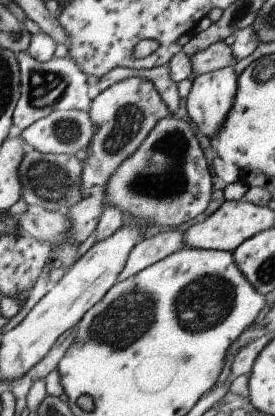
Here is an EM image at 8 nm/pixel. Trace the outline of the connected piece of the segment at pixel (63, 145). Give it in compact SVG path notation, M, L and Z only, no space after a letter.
M55 110L23 129L20 137L35 151L74 156L89 145L93 123L88 111Z

